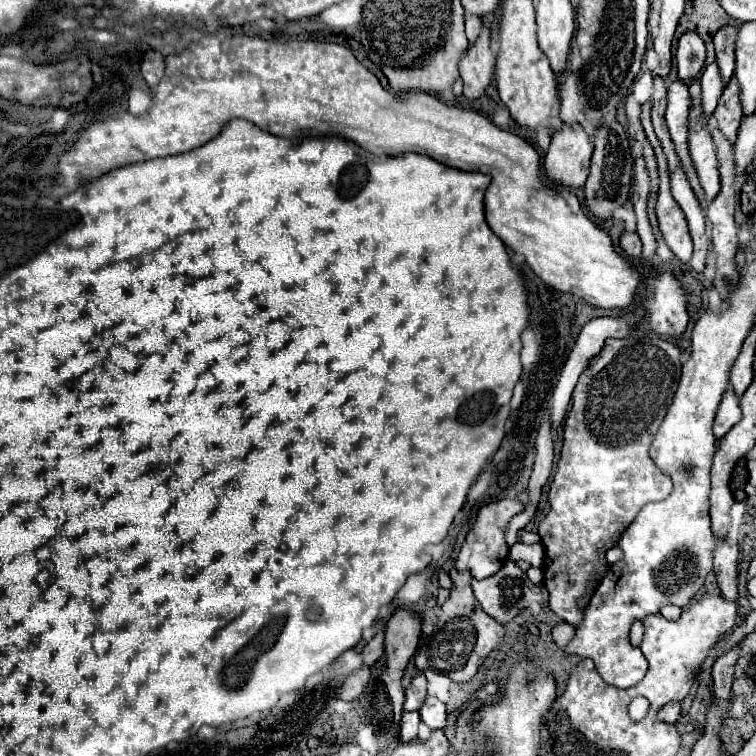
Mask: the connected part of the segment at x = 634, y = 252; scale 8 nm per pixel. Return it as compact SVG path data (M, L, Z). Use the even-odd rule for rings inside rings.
M623 233L619 239L619 247L629 255L629 257L639 257L641 255L641 241L637 233Z

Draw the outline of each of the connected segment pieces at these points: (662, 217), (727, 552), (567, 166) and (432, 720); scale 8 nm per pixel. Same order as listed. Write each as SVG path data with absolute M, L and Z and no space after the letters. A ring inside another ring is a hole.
M645 101L641 107L641 123L645 129L647 139L651 141L655 149L655 157L659 161L659 197L657 197L657 219L659 219L659 229L669 245L669 249L679 257L681 263L689 263L691 253L693 253L693 243L691 235L687 229L687 221L683 211L679 209L677 201L671 195L671 185L669 185L669 167L667 167L667 157L661 149L659 139L655 137L653 125L651 125L651 101Z
M717 541L715 549L715 579L721 589L721 595L727 601L733 601L739 609L745 607L745 601L741 601L739 589L737 589L737 545L731 545L729 541Z
M563 125L563 129L555 135L551 135L551 145L545 153L543 159L543 169L549 177L551 183L563 185L567 189L579 189L587 181L587 169L591 163L591 153L593 153L593 143L587 131L581 125Z
M427 697L427 701L419 709L419 715L421 715L421 721L431 729L443 729L445 727L447 711L445 711L445 705L435 697Z

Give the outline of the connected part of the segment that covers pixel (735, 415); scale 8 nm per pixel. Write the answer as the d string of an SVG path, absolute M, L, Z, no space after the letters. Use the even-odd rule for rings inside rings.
M729 387L723 395L723 401L719 405L715 423L713 423L713 433L717 439L721 439L737 421L741 419L741 409L739 409L739 397L735 391Z

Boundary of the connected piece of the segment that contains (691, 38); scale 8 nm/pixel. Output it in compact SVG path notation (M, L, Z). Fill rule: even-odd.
M687 31L677 41L677 69L683 81L695 79L705 65L705 43L695 31Z

